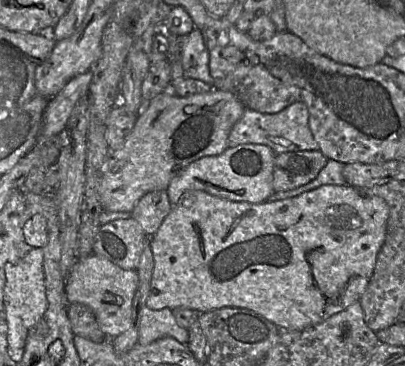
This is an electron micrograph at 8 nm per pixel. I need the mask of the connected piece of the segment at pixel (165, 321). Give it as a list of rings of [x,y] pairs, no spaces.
[[[146,306],[140,307],[137,344],[148,345],[164,337],[172,337],[184,345],[189,340],[188,330],[176,322],[171,309],[151,310]]]

